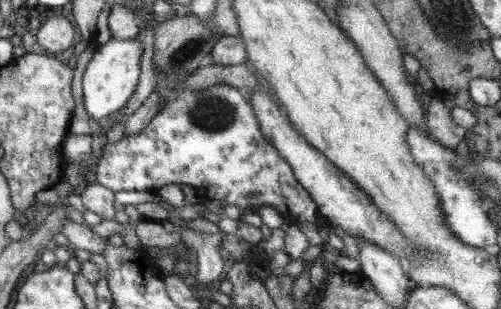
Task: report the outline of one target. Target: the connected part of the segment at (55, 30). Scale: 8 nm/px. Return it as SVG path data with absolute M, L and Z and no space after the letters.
M61 16L59 18L48 18L43 22L35 36L41 48L50 56L63 52L73 43L74 26Z

